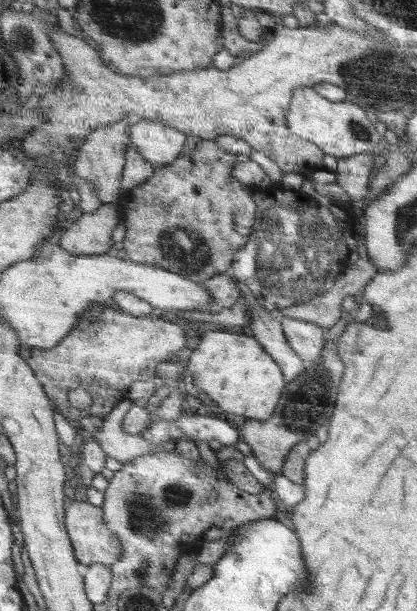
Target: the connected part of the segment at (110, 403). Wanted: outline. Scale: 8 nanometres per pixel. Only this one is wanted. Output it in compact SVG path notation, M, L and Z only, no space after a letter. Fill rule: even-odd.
M107 302L106 304L99 303L91 311L87 311L81 317L75 331L60 345L52 349L34 348L27 362L32 366L32 369L35 369L36 375L41 379L53 406L56 406L68 420L79 421L90 416L107 419L112 414L112 409L115 409L116 405L128 397L128 389L134 383L134 379L136 381L152 380L162 361L166 362L166 359L171 361L185 354L182 347L185 347L184 331L178 327L177 323L170 323L168 315L155 313L134 317ZM78 388L86 388L93 393L94 405L88 410L79 409L71 403L70 394Z

